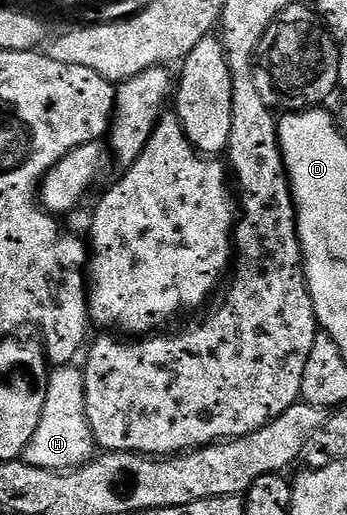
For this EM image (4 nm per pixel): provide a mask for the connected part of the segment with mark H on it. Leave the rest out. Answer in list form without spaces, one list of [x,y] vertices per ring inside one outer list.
[[[73,364],[58,366],[50,373],[43,416],[39,420],[39,428],[35,428],[35,436],[31,436],[31,444],[27,444],[23,455],[24,461],[33,466],[64,472],[76,470],[94,457],[93,432],[85,411],[85,376],[75,367]]]

